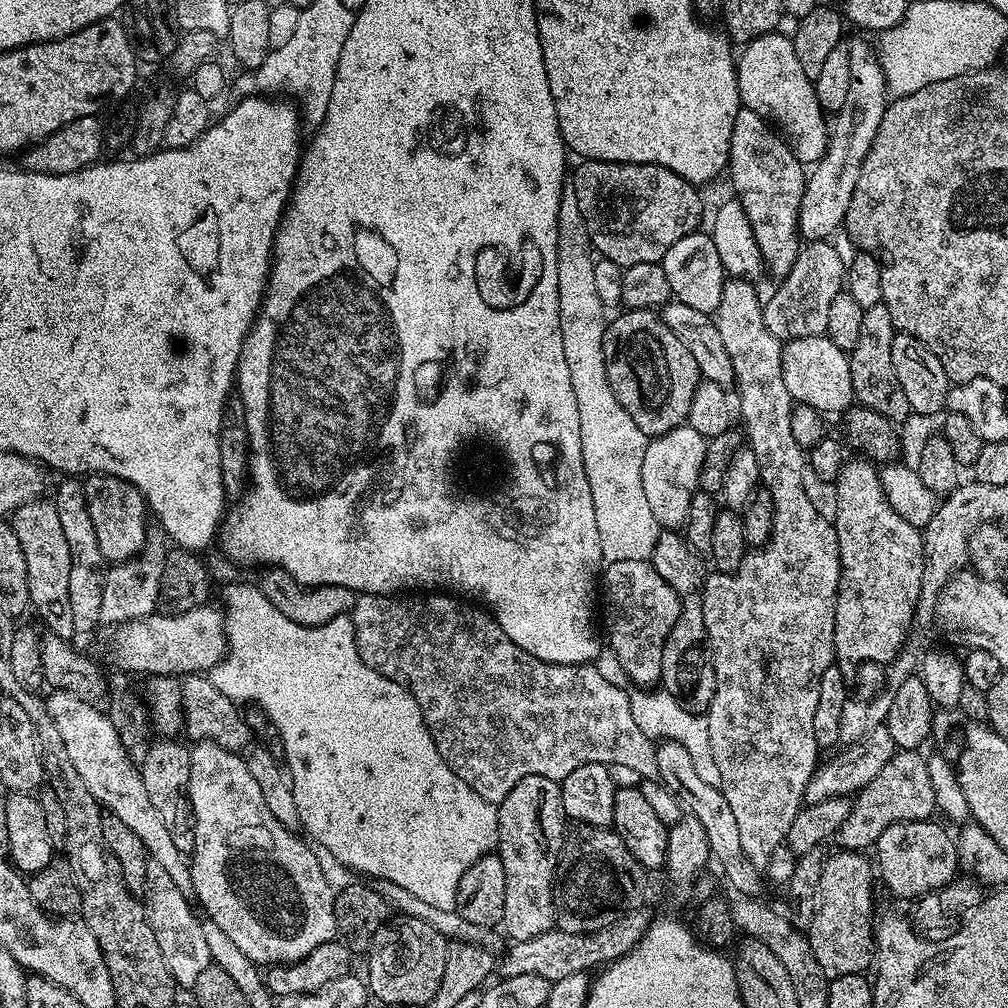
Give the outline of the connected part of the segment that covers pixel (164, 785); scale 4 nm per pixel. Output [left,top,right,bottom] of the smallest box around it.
[139,738,194,854]

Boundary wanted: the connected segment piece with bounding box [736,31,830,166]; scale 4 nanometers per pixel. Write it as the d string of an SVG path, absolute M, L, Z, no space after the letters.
M775 31L743 45L738 52L736 77L741 105L775 125L787 137L792 153L801 164L816 165L826 154L830 124L824 106L816 96L813 81L806 70L802 70L802 62L798 62L791 39Z

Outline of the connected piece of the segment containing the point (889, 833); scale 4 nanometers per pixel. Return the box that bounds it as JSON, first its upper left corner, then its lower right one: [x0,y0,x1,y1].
[874,819,957,901]

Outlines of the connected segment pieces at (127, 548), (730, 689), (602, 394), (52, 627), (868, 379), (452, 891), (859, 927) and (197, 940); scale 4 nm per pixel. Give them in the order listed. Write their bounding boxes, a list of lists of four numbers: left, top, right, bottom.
[[83,473,148,563],[700,279,840,870],[558,187,661,564],[10,498,77,641],[848,302,913,422],[210,584,498,910],[806,850,874,978],[142,859,213,990]]

